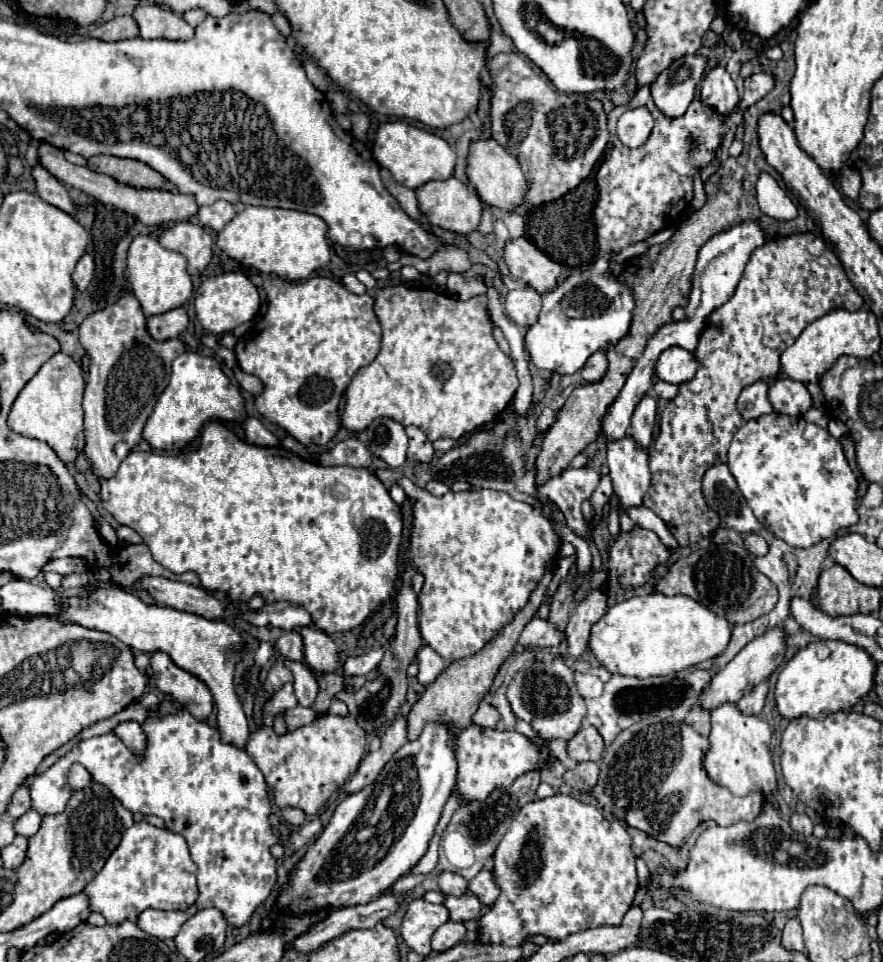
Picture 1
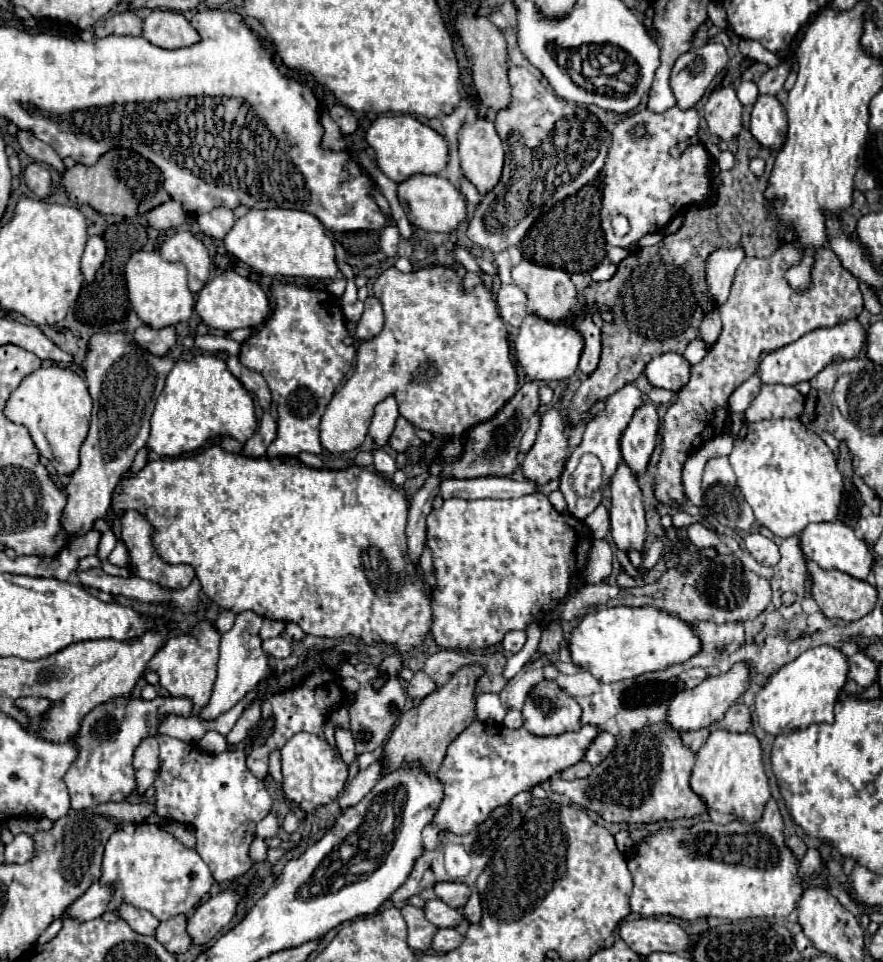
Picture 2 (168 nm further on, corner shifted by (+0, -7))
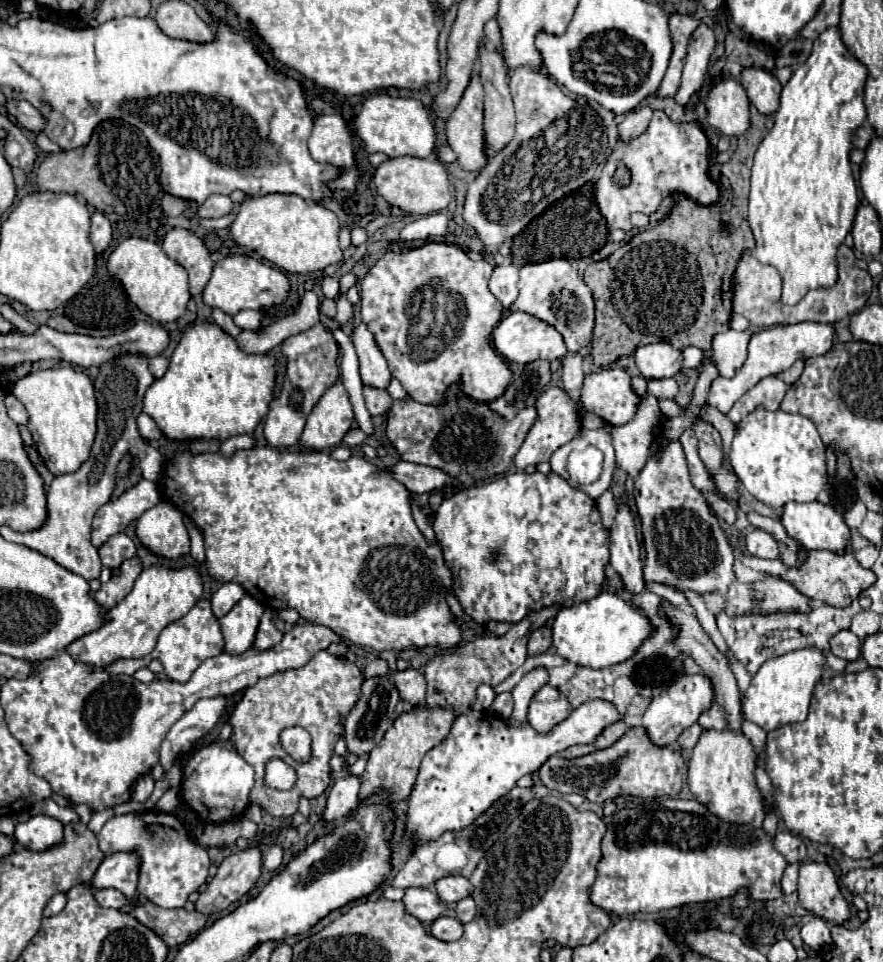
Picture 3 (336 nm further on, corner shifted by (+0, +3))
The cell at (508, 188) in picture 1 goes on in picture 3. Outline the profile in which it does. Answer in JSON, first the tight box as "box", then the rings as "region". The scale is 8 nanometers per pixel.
{"box":[445,74,487,172],"region":[[[479,74],[471,76],[459,106],[447,120],[445,132],[461,168],[475,172],[487,164],[483,132],[483,84]]]}

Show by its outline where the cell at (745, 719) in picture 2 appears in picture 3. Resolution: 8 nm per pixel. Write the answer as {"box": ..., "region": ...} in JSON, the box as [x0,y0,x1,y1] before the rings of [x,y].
{"box":[697,704,727,730],"region":[[[713,704],[709,710],[705,710],[705,712],[699,716],[697,724],[699,724],[703,730],[725,730],[725,728],[727,728],[725,714],[723,714],[723,710],[721,710],[717,704]]]}

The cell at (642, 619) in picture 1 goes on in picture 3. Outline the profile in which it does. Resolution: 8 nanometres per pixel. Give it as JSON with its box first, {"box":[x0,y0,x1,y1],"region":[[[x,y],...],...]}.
{"box":[553,592,651,668],"region":[[[601,592],[589,602],[561,608],[553,620],[553,648],[567,662],[589,668],[607,668],[611,664],[629,660],[643,640],[651,634],[651,624],[639,608],[623,602],[617,594]]]}

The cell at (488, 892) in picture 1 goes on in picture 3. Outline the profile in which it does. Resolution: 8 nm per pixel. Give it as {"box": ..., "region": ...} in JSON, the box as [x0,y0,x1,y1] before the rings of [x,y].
{"box":[455,896,475,924],"region":[[[469,896],[469,898],[463,898],[463,900],[457,904],[455,912],[457,912],[457,920],[459,920],[459,922],[463,922],[463,924],[471,922],[471,920],[475,918],[475,902],[473,902],[473,898],[471,898],[471,896]]]}

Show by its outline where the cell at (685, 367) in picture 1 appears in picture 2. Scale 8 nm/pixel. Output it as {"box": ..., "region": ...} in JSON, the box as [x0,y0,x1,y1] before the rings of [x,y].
{"box":[645,354,691,392],"region":[[[661,354],[647,364],[645,376],[651,386],[679,392],[689,382],[689,370],[691,364],[681,354]]]}

